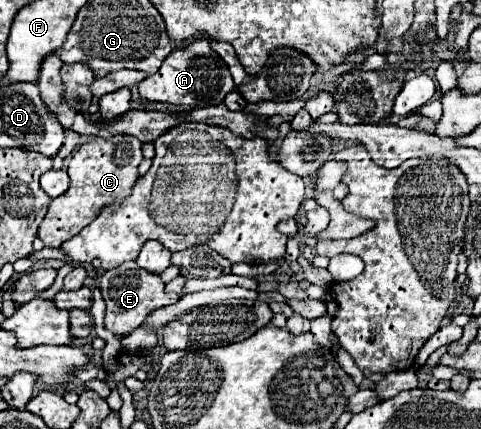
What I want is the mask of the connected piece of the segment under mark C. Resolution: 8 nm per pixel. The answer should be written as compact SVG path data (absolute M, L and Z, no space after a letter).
M115 135L113 139L95 137L91 143L81 145L73 153L73 157L69 161L69 169L67 169L69 177L71 177L71 187L67 189L67 193L63 193L61 197L57 197L57 199L51 201L47 215L41 221L41 225L39 225L37 237L45 243L45 247L61 247L69 237L75 237L85 225L89 225L101 213L103 207L115 205L115 203L121 203L123 199L127 199L131 195L133 183L139 177L137 167L141 163L141 159L143 159L143 155L141 155L141 143L139 143L137 137L131 137L131 135Z

